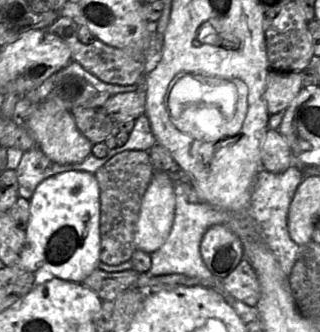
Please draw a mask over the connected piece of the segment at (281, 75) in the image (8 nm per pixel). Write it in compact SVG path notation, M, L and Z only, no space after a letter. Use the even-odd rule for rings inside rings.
M269 70L265 89L265 102L269 114L285 111L304 87L300 72Z

